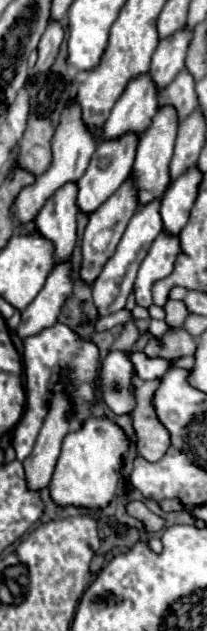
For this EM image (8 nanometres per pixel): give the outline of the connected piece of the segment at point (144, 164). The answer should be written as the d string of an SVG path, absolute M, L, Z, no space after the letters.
M158 106L152 124L146 128L146 132L140 138L138 144L138 154L134 160L132 176L138 186L138 200L140 204L150 202L154 194L162 194L166 190L166 182L170 180L170 160L174 154L174 142L176 142L176 132L178 132L178 112L174 106Z

